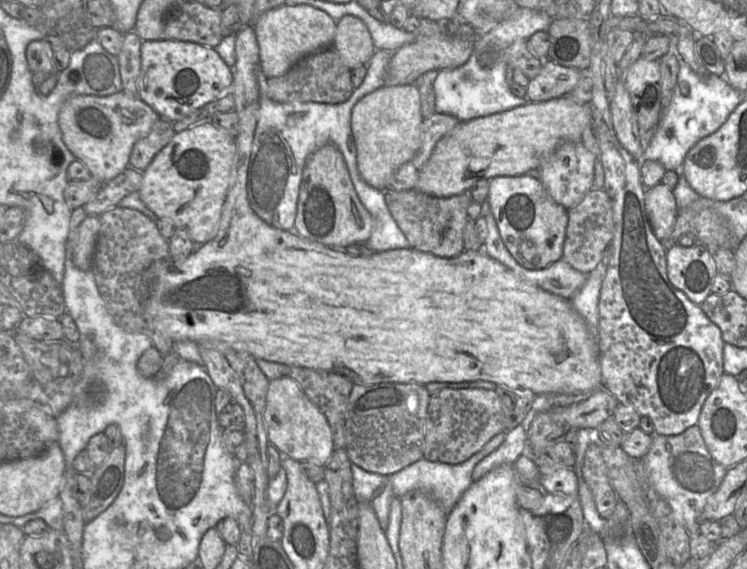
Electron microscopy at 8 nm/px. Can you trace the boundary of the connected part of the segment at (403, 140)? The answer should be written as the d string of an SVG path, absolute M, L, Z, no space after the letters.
M416 84L382 86L354 105L351 128L357 148L357 167L368 185L386 190L393 173L413 159L421 146L423 119Z

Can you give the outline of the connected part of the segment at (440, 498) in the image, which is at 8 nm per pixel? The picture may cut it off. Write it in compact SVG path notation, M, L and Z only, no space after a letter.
M502 432L493 437L480 451L460 464L432 462L421 458L403 470L390 476L390 482L396 497L402 497L413 490L429 494L449 514L463 493L473 483L472 471L476 464L485 456L495 451L505 440L506 433Z

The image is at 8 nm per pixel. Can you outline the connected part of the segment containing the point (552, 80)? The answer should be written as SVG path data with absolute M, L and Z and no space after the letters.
M545 59L539 73L526 86L529 102L542 102L569 95L576 86L581 71Z

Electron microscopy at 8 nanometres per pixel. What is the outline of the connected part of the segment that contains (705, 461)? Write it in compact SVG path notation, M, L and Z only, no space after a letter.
M693 425L678 435L654 434L643 461L653 490L666 500L676 519L686 528L690 540L695 539L700 534L700 515L727 472L727 468L709 453L699 425Z

